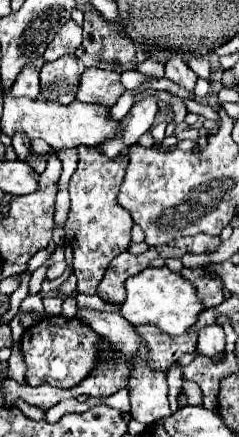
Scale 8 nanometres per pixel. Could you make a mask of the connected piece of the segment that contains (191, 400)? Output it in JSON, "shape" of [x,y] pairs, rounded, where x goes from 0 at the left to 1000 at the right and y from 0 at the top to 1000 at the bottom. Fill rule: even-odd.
{"shape":[[[774,872],[774,879],[766,879],[753,897],[766,897],[778,904],[782,927],[849,924],[845,897],[828,881],[812,874]]]}

